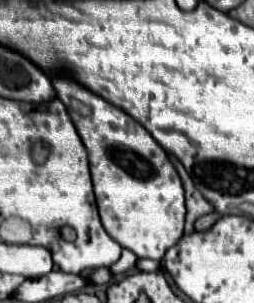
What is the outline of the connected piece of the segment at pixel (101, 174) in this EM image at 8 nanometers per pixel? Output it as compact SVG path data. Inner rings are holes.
M52 76L56 96L68 108L68 114L88 150L90 172L102 226L122 246L138 258L162 260L166 250L184 234L184 190L178 172L168 160L166 150L118 106L112 106L98 94L84 88L70 76Z

